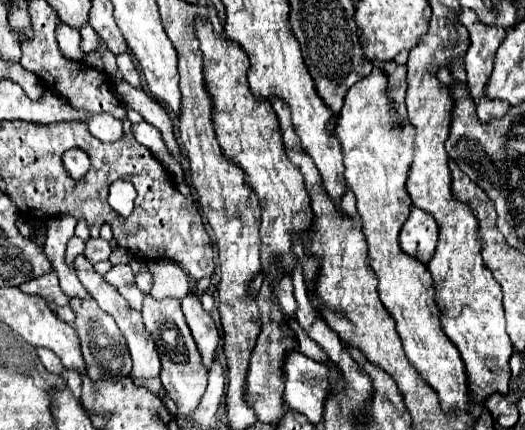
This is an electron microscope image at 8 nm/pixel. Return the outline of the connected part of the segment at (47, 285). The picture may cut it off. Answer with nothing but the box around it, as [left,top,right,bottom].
[20,270,70,306]

